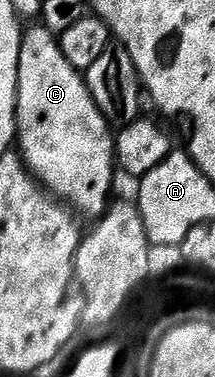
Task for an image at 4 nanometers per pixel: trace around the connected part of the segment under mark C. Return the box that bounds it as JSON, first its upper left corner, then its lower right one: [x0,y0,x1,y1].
[16,25,119,217]

